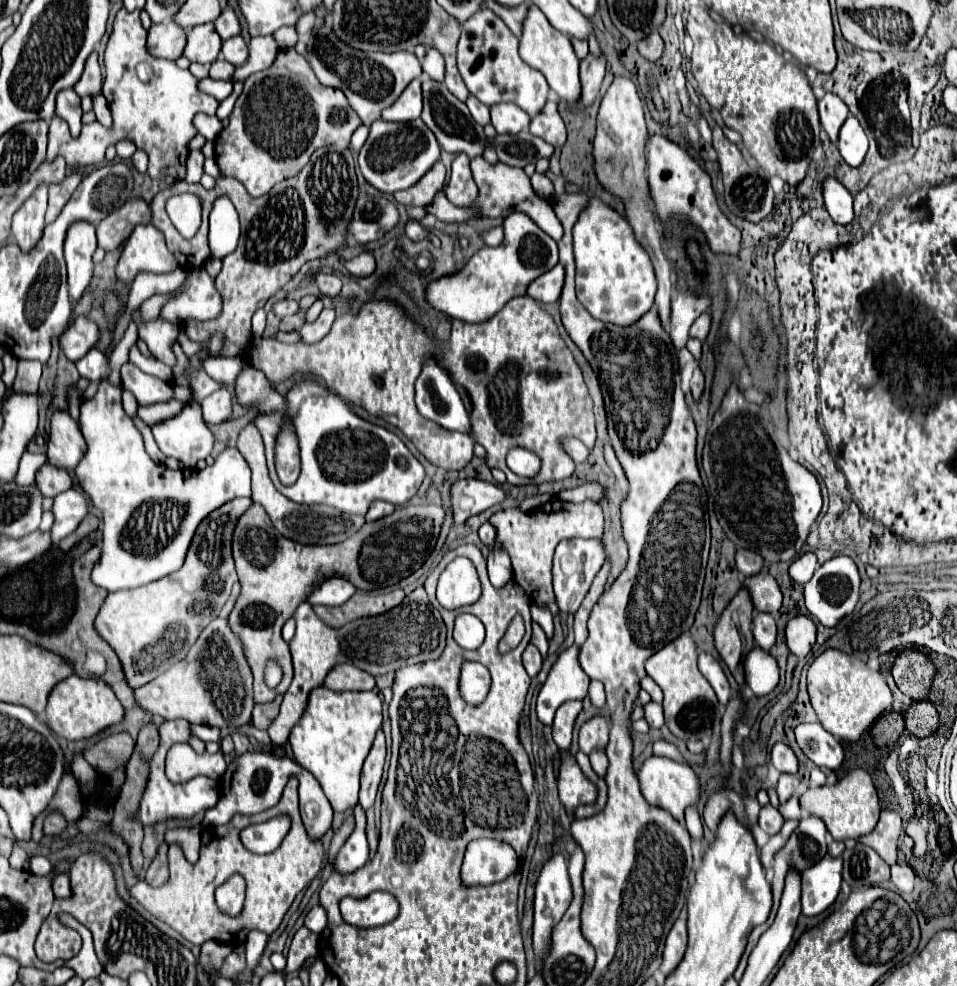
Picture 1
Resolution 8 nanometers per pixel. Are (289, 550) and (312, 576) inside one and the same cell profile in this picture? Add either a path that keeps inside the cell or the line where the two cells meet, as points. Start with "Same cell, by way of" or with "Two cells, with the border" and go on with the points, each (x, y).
Same cell, by way of (297, 572)

